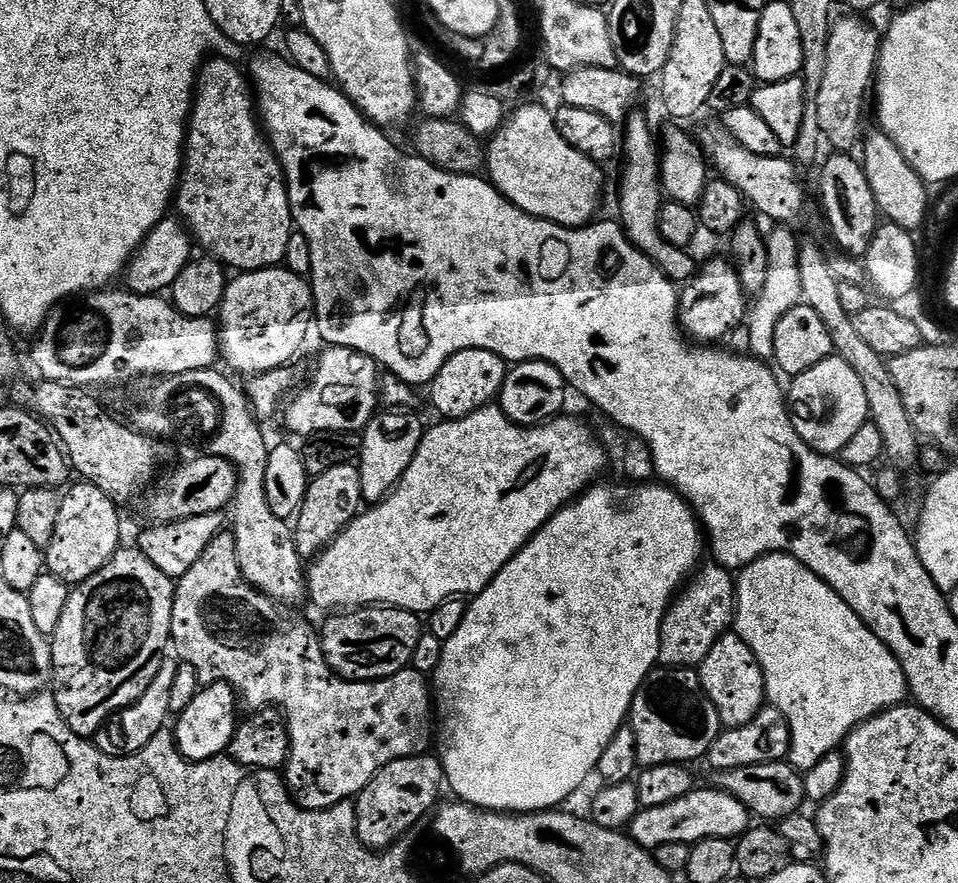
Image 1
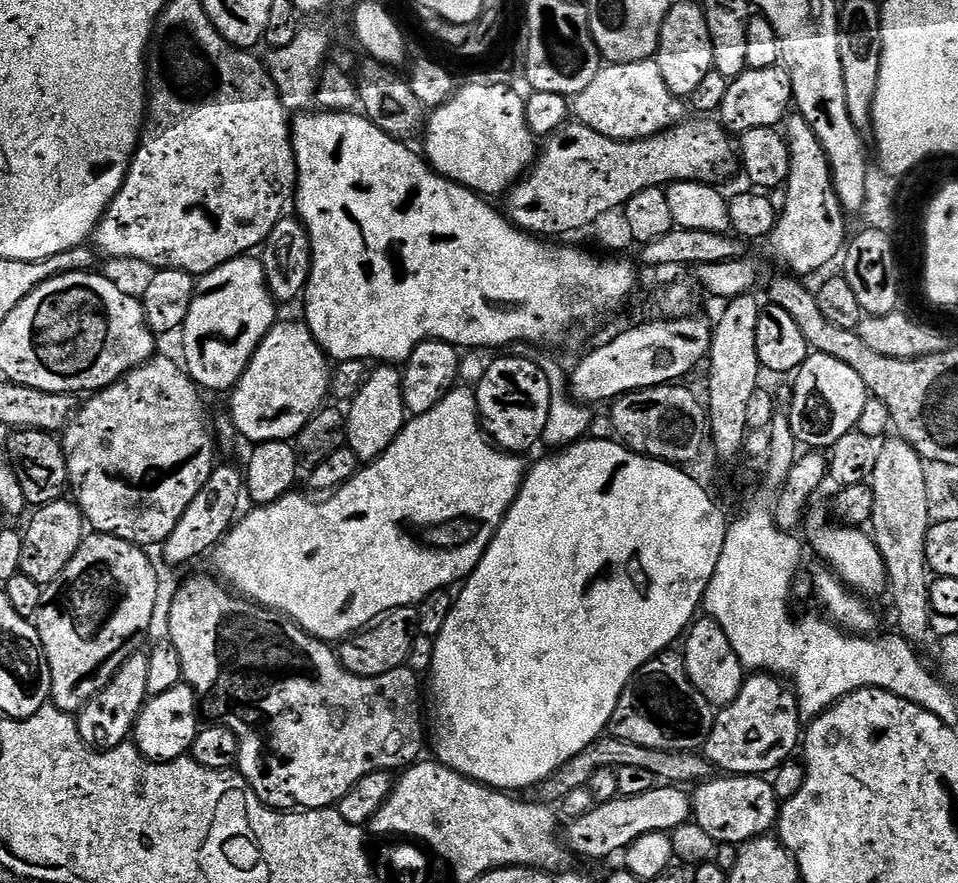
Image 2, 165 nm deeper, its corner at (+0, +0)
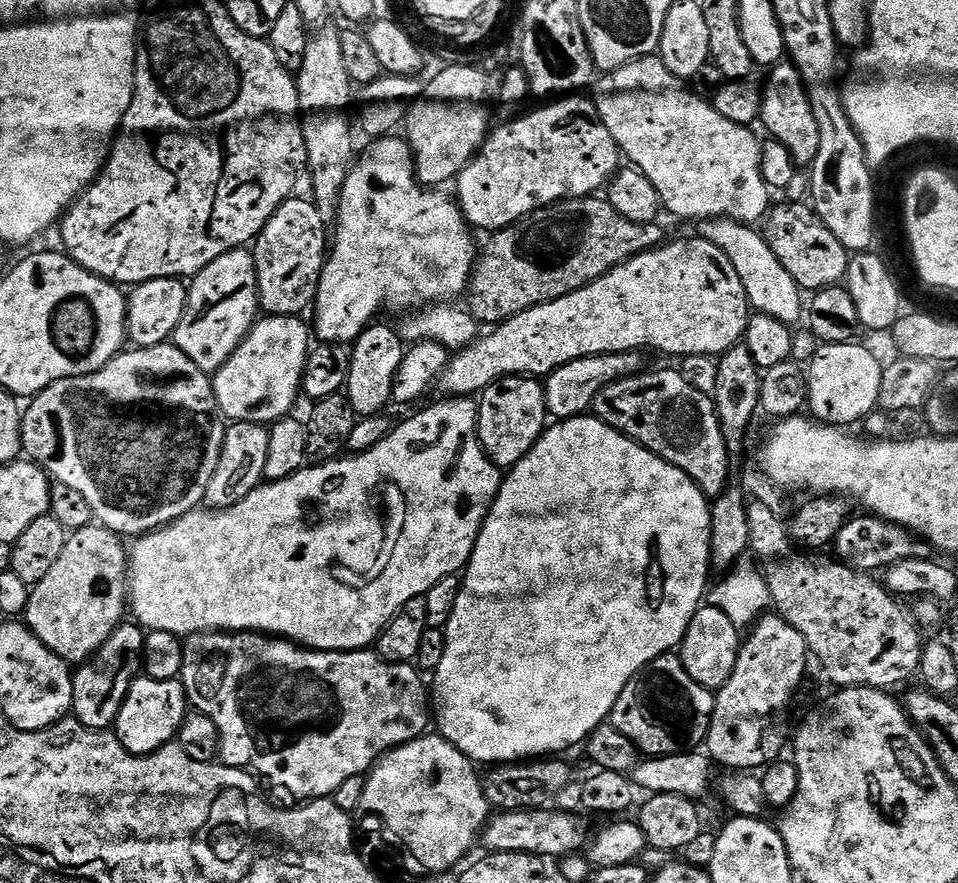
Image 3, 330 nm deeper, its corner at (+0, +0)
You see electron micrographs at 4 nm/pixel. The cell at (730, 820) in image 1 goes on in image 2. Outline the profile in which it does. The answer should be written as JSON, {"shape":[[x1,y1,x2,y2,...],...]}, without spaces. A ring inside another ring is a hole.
{"shape":[[657,786,646,794,609,798,592,807,596,808,569,822,566,844,575,855,577,852,588,860,604,860,615,852,616,855,623,853,635,840,642,838,642,834,671,834,678,826,689,823,692,816,692,797,680,786]]}

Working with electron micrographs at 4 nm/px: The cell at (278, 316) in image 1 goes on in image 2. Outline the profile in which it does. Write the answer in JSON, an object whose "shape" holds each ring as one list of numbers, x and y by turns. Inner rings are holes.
{"shape":[[241,258,231,260,214,270,204,273,196,280,196,292,190,302,190,310,184,319,182,335,184,335,184,360,183,367,186,369,193,382,201,389,209,388,212,392,231,393,232,389,242,378,242,374,252,361,252,355,258,350,262,338,277,323,277,301,272,299,272,292,264,277,264,266,259,259]]}

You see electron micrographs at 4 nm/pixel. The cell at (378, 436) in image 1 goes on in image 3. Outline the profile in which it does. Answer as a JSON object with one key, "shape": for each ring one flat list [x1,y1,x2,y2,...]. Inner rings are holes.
{"shape":[[373,322,351,345,346,395,357,417,378,416,385,411,387,404,393,403,392,391,398,366,406,351,405,341,395,327,387,328,381,322]]}

